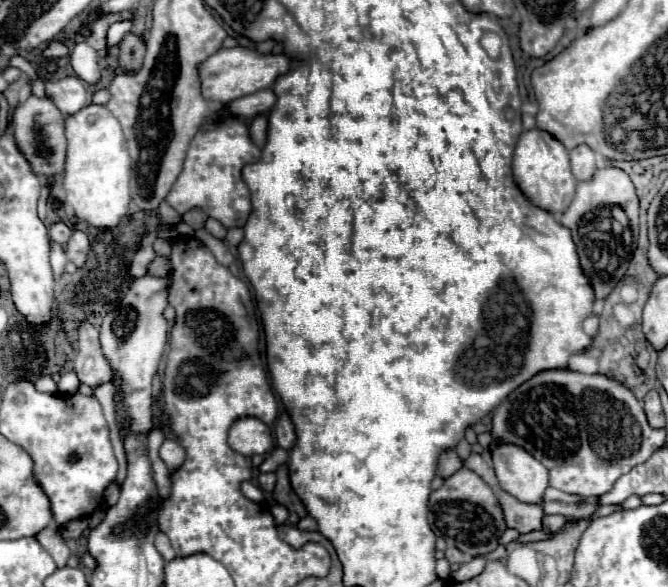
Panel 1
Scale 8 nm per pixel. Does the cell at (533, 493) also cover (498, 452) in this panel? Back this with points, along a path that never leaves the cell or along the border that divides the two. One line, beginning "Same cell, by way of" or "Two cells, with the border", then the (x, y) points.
Same cell, by way of (529, 485)

